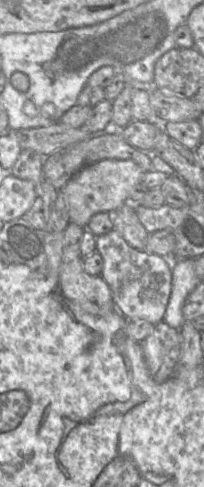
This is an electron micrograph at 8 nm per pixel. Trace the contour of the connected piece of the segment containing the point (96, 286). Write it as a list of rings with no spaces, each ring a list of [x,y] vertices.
[[[82,257],[63,263],[59,284],[62,295],[88,313],[106,315],[116,309],[109,285],[101,275],[92,276],[84,270]]]

